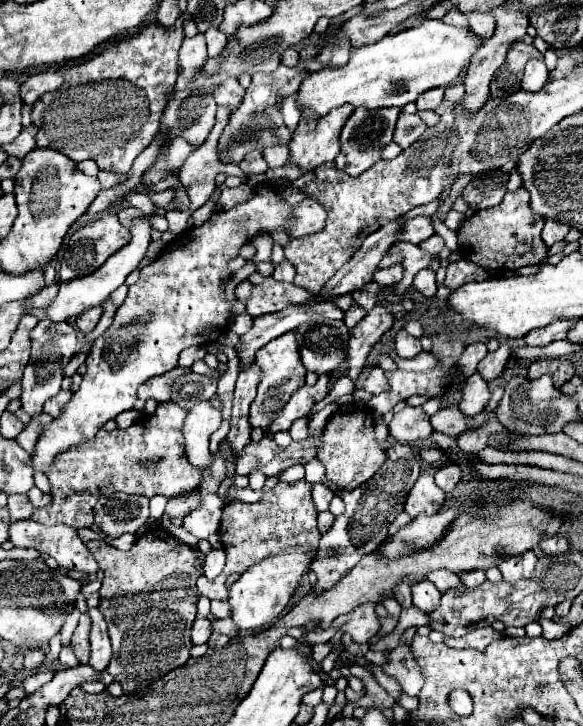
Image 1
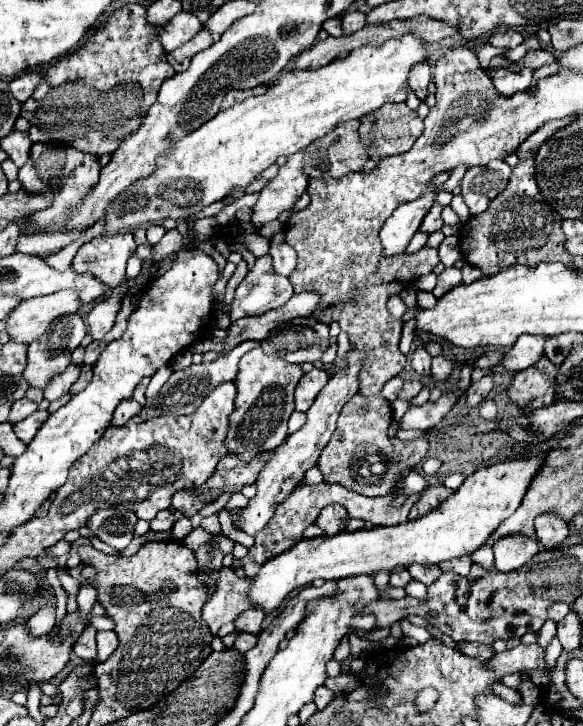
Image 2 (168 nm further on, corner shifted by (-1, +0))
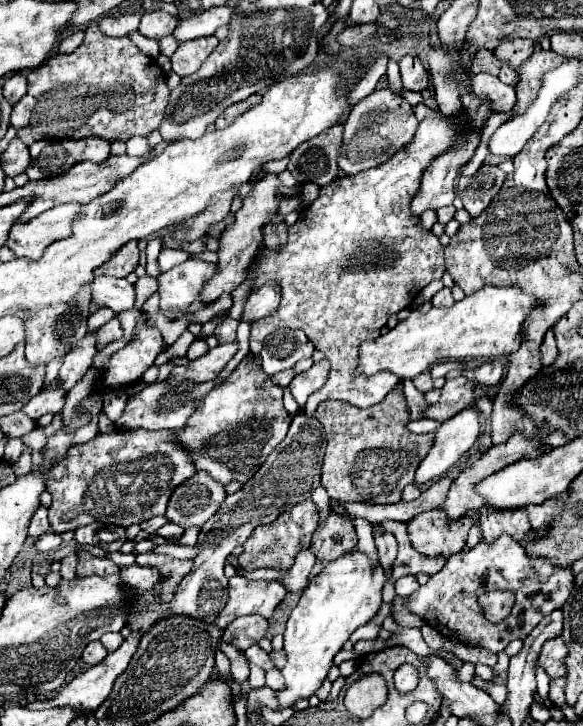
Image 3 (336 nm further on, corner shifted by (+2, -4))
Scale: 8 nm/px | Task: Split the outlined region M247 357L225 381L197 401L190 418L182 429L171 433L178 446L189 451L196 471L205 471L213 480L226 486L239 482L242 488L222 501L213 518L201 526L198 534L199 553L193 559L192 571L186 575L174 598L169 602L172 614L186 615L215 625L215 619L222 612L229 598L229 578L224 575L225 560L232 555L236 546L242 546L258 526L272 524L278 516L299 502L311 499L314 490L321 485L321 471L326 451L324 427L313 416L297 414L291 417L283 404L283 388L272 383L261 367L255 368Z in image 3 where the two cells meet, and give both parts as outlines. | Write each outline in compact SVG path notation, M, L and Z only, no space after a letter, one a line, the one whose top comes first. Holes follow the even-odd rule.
M250 357L242 360L225 381L197 401L182 429L171 433L173 441L189 451L196 471L207 472L213 480L224 486L230 482L249 482L276 446L286 438L293 419L283 404L283 388L273 384L271 376L267 376L261 367L255 368L251 361Z
M302 413L294 415L286 438L271 452L270 457L259 467L258 472L254 474L249 482L245 482L238 492L228 495L218 507L214 517L201 526L202 530L198 534L197 543L199 553L193 559L192 571L182 579L178 589L174 591L174 598L169 602L169 609L172 614L190 616L215 625L215 619L222 612L229 598L229 578L224 575L226 558L232 555L236 546L242 546L250 538L255 528L264 524L272 524L280 514L290 510L290 507L311 499L314 490L321 485L321 471L325 451L326 436L322 424L313 416Z

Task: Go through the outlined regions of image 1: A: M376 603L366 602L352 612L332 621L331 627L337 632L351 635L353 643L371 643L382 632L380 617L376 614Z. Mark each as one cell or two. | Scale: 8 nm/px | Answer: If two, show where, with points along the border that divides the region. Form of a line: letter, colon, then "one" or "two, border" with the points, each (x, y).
A: one

